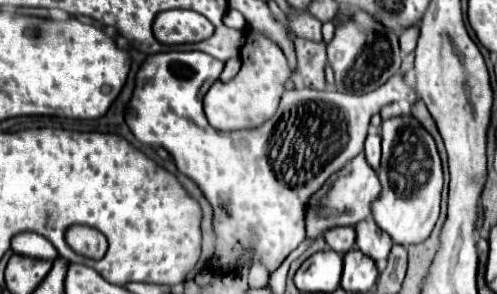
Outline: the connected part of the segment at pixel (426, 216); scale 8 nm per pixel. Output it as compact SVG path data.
M412 115L392 117L382 123L382 163L378 179L382 191L372 201L374 221L396 245L410 247L426 241L440 215L442 165L434 139Z

